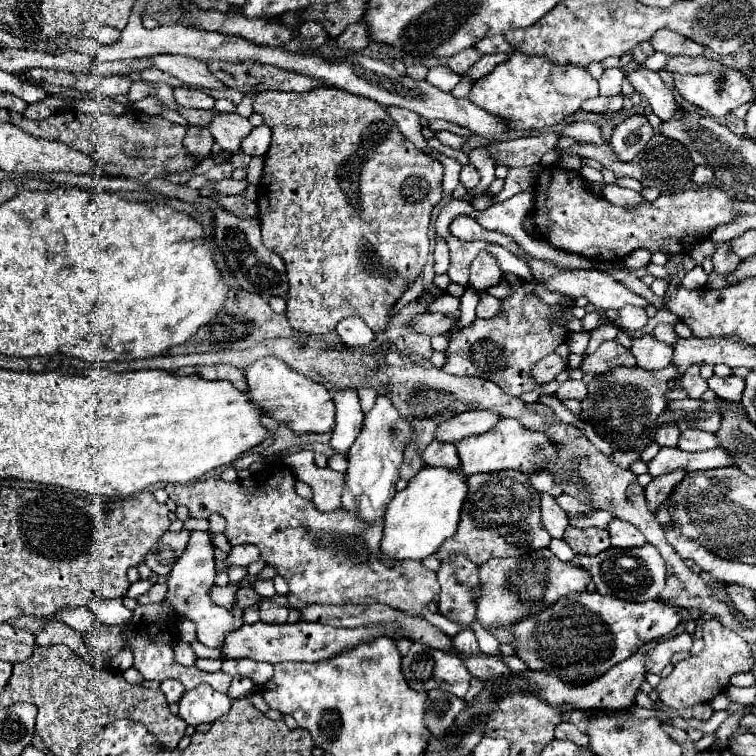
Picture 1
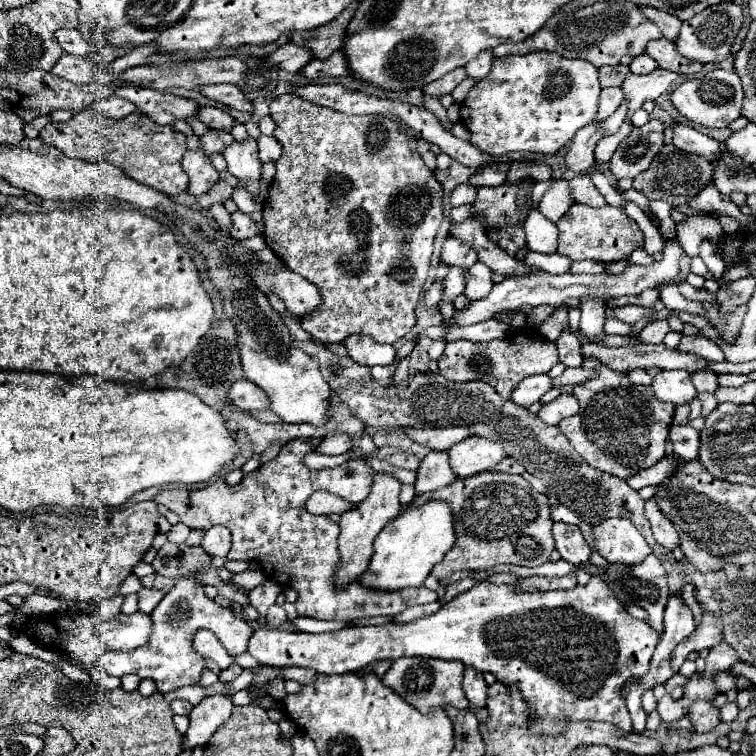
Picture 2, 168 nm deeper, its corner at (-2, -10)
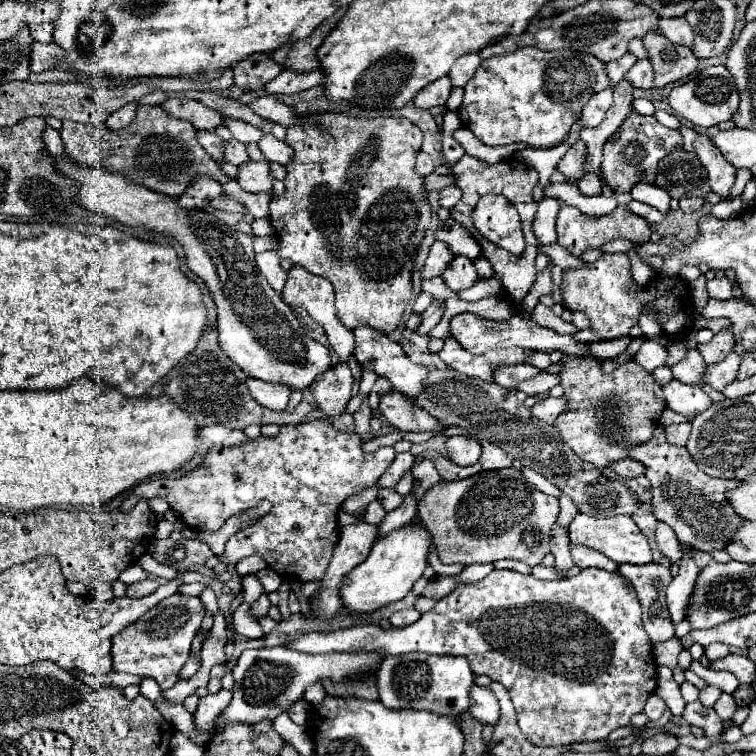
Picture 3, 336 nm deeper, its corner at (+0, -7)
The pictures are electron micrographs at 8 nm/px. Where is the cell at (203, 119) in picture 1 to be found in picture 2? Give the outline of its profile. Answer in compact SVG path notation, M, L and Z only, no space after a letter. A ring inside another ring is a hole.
M208 130L200 136L200 146L204 152L208 154L214 154L214 152L222 152L224 146L232 144L234 138L230 132L224 132L224 130Z

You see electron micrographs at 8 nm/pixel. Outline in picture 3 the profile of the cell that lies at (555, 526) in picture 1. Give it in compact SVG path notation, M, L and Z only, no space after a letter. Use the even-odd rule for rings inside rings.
M572 545L572 559L582 569L586 569L586 567L598 567L598 569L604 569L604 571L618 571L618 563L616 561L608 559L606 555L598 553L594 549Z

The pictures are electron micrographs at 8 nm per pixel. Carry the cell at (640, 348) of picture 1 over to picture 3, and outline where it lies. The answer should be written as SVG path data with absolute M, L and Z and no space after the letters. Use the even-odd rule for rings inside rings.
M676 379L664 385L664 397L668 407L680 415L698 415L712 405L712 399L700 387L684 385Z

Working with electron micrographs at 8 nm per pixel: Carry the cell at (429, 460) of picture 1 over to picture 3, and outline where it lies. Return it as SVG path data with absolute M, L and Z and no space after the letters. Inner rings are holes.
M410 493L410 495L404 497L404 503L398 509L394 509L392 513L388 513L384 517L384 521L378 525L378 535L384 537L390 531L396 531L396 527L402 527L404 523L410 523L414 513L416 513L416 499Z

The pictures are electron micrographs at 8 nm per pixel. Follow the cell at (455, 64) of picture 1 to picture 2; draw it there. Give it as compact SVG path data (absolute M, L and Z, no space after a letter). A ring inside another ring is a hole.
M456 68L456 70L452 70L452 72L448 72L446 76L442 76L442 78L434 80L434 82L426 84L426 86L424 86L424 92L426 92L426 94L432 94L432 96L436 96L436 98L440 98L442 94L450 94L464 78L466 78L466 68Z

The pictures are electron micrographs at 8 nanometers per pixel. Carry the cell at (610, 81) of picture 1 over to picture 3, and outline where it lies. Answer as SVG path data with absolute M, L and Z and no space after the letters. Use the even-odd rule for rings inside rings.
M612 89L600 91L598 95L594 95L594 99L590 99L590 103L586 103L586 107L582 109L578 123L580 127L598 127L598 123L602 123L606 111L610 109L612 103Z

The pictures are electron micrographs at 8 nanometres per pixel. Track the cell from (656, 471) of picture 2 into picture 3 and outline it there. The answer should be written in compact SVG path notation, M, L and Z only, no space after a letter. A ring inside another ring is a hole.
M620 459L620 461L614 461L608 465L614 473L618 473L620 477L640 477L644 475L644 467L640 463L636 463L634 459Z

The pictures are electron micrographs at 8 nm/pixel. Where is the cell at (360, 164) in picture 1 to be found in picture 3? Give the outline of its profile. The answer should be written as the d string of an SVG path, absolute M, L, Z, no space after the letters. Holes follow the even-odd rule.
M318 113L316 117L322 121L326 131L320 131L312 125L294 127L294 129L290 127L288 129L286 143L294 149L294 159L286 165L286 169L288 169L286 179L284 179L286 193L270 201L270 221L272 221L272 227L276 231L276 237L280 239L280 251L276 251L276 253L280 255L280 259L288 259L290 263L298 263L306 271L310 271L314 275L320 275L320 277L326 277L334 285L336 315L338 315L338 319L342 319L342 323L346 323L346 327L354 329L358 325L370 325L376 331L390 333L400 325L402 315L404 315L406 305L408 305L408 299L412 297L412 283L410 283L412 259L416 255L420 239L424 237L426 229L430 227L430 217L432 217L430 201L428 201L426 189L422 187L422 177L414 171L414 159L416 159L416 153L422 147L422 129L418 125L414 125L412 121L404 119L404 117L356 119L356 117L350 117L348 113Z

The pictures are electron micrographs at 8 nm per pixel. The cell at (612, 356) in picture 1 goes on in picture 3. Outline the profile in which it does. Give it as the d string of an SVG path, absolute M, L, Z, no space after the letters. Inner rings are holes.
M540 371L534 379L526 379L518 385L520 391L524 391L526 395L546 395L554 385L558 385L560 379L558 375L550 375L546 371Z

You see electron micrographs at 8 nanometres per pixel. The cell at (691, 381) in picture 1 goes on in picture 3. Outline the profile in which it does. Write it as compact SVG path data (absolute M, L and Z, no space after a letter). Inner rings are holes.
M734 347L724 361L706 367L704 381L710 387L714 387L716 391L722 391L728 383L732 383L738 377L738 367L740 367L740 355L738 355L738 351Z

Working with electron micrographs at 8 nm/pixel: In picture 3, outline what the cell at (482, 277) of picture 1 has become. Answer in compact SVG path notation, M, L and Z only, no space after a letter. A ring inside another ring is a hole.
M454 255L440 277L444 279L444 283L452 291L468 289L468 287L472 287L478 281L478 273L476 273L472 261L468 257L462 257L462 255Z

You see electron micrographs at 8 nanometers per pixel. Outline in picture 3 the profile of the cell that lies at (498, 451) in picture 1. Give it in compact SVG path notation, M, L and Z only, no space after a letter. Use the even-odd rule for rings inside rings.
M458 435L458 437L450 437L446 441L446 449L448 449L448 457L456 463L456 465L474 465L482 453L480 443L474 437L466 437L466 435Z

